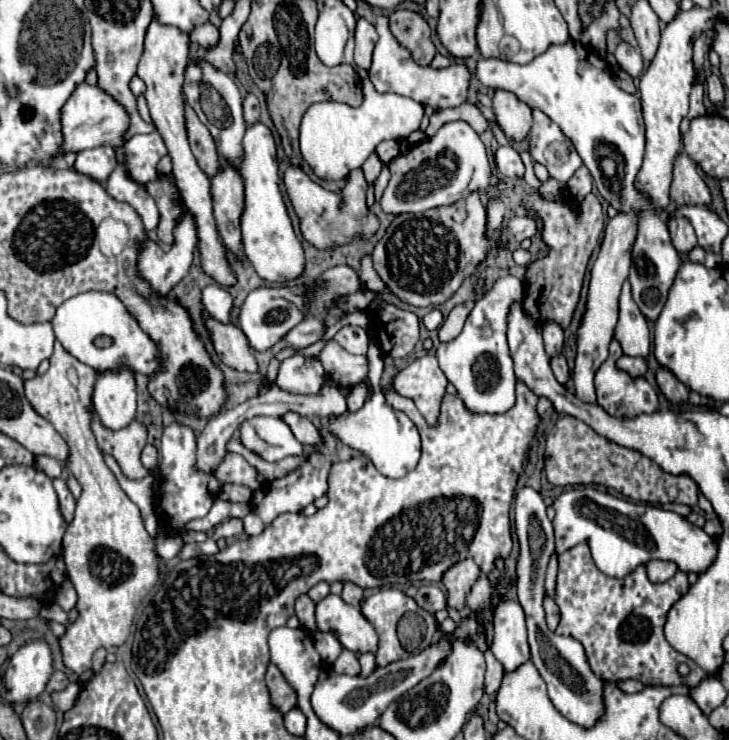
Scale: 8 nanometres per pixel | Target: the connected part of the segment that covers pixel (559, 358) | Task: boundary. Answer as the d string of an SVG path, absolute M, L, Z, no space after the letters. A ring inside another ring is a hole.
M556 354L550 358L550 368L552 368L552 372L560 384L564 384L568 380L568 364L566 364L562 354Z

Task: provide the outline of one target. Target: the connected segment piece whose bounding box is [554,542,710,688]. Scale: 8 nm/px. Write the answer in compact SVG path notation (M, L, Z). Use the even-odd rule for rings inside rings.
M582 542L568 552L558 556L558 578L554 602L560 608L560 624L556 634L576 638L584 650L592 672L604 682L618 680L640 680L644 686L678 686L688 684L696 688L702 680L710 678L688 656L676 652L664 638L664 622L668 610L688 592L690 584L684 572L662 584L654 584L646 576L646 568L638 566L632 574L624 578L610 578L602 574ZM686 662L690 666L690 676L680 678L676 666Z

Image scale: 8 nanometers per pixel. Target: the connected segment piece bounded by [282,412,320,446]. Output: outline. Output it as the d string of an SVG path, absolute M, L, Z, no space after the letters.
M288 412L288 414L282 416L282 420L290 426L292 434L296 436L296 440L298 440L300 444L310 444L310 446L314 446L314 444L320 442L320 434L318 434L316 426L310 422L310 418L300 416L300 414L296 414L296 412Z

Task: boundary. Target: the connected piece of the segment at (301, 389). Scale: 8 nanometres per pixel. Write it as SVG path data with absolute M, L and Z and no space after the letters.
M296 352L290 358L282 360L276 380L282 390L296 394L316 394L324 382L326 374L320 360L306 358L302 352Z

